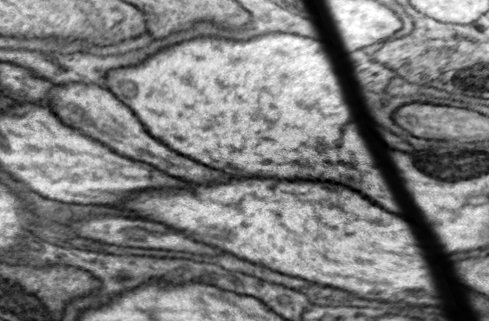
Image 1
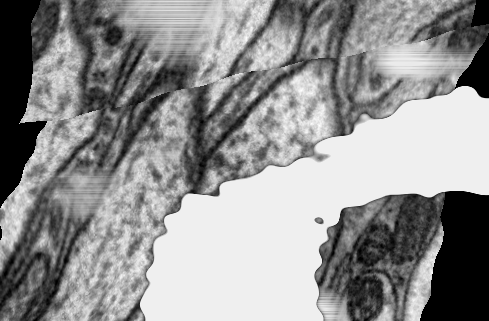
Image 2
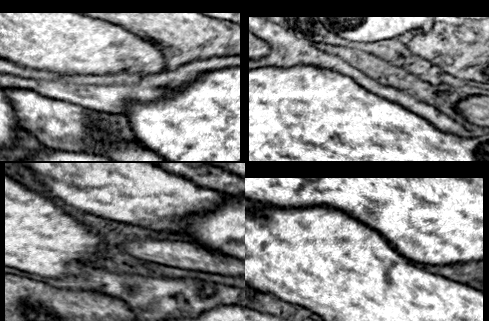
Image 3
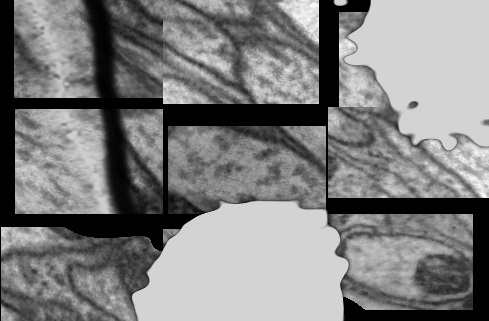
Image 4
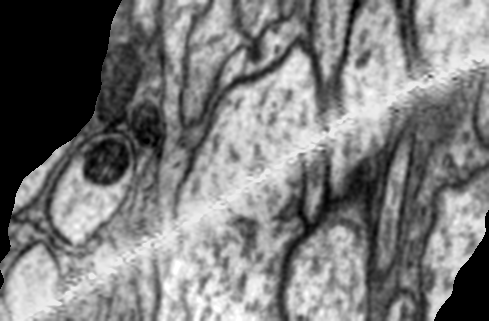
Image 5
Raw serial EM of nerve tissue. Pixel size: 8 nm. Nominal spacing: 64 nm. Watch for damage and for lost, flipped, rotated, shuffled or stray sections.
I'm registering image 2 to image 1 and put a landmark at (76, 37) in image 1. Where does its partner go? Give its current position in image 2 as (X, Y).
(364, 24)

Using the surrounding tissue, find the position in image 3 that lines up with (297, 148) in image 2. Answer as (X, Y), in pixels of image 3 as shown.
(207, 109)

